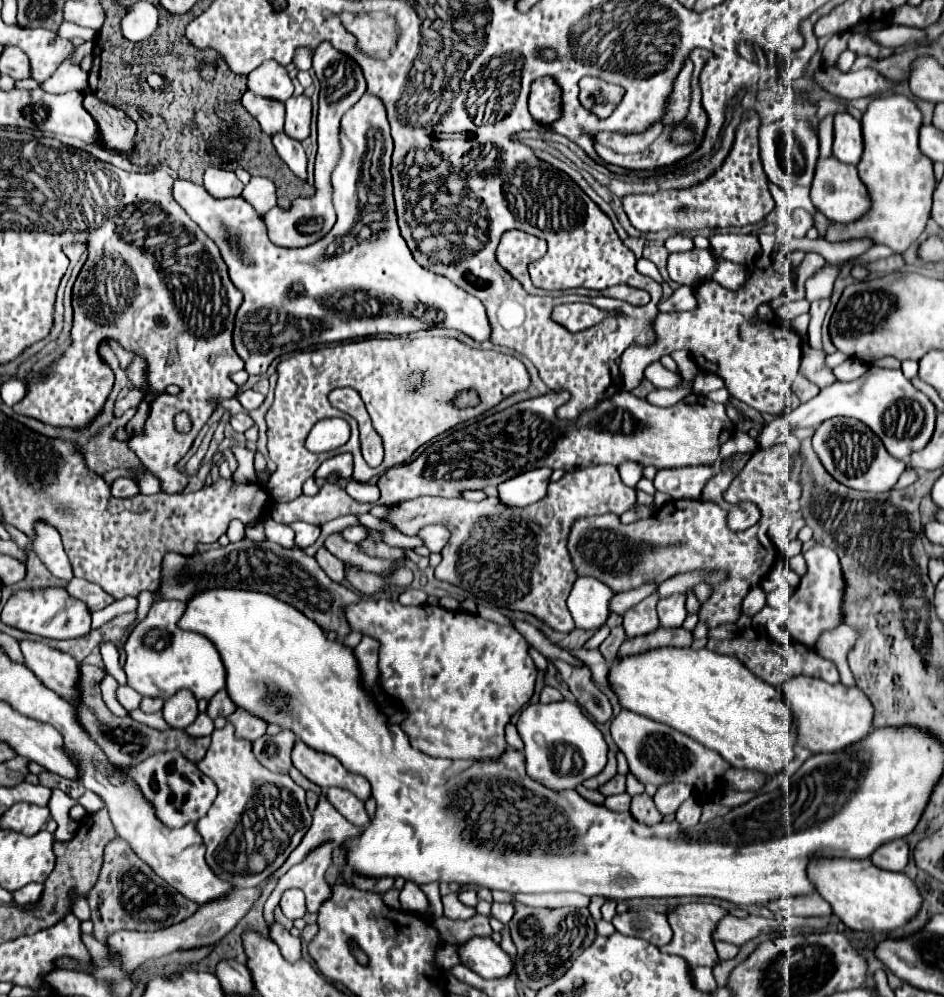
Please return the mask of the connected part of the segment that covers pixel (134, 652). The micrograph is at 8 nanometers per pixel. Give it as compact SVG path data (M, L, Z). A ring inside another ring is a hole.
M153 605L147 617L133 629L125 643L125 673L129 687L143 697L167 699L181 689L189 689L197 699L211 699L219 689L225 687L225 667L221 663L215 645L199 633L183 631L177 627L181 613L179 607Z

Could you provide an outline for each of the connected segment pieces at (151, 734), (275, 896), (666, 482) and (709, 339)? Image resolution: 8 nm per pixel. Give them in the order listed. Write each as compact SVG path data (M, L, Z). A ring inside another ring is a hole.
M81 663L79 665L79 689L83 689L83 705L77 705L75 711L77 711L77 717L79 717L79 723L87 729L87 735L99 743L99 747L105 751L105 755L115 761L115 765L119 767L133 767L141 761L145 761L147 757L151 757L153 753L159 753L159 751L167 751L167 749L177 749L181 751L189 761L197 763L199 759L203 759L203 755L207 753L209 749L209 739L211 737L189 737L183 729L167 729L167 731L157 731L157 729L151 729L143 723L137 723L129 717L115 717L107 705L103 703L101 699L101 693L99 693L99 681L103 679L105 671L99 669L99 667L93 667L93 665L85 665Z
M327 841L325 845L313 849L299 865L291 867L277 883L275 891L271 893L264 905L264 918L271 921L275 907L279 905L281 896L287 889L301 889L307 895L307 911L319 913L321 903L331 897L331 885L325 881L325 871L331 865L331 853L337 845Z
M731 457L725 459L725 461L719 461L715 465L691 465L691 467L677 467L677 469L659 469L655 479L653 479L653 485L655 485L657 491L667 493L671 499L699 499L705 483L711 477L715 477L717 473L721 473L727 467L729 461L731 461Z
M757 259L757 263L751 265L749 269L749 279L747 283L737 289L737 291L729 291L729 289L723 289L719 283L715 281L705 281L703 285L697 285L695 287L695 297L697 297L697 307L693 311L682 312L682 319L679 319L679 313L657 313L655 321L651 323L651 329L655 331L655 343L651 345L629 345L625 349L625 353L622 354L619 364L620 373L623 381L623 388L626 391L631 391L641 383L643 379L643 371L647 365L651 365L653 361L659 361L663 355L669 355L677 349L687 349L697 367L703 371L711 371L715 375L719 375L725 383L727 383L727 389L733 397L737 397L739 401L747 403L749 407L757 409L759 413L773 413L773 415L781 415L785 413L785 409L793 403L793 381L797 377L797 371L799 371L799 363L801 363L801 338L792 329L783 326L779 326L773 322L761 323L761 325L753 325L749 327L749 321L751 317L755 315L757 307L763 303L763 301L769 301L769 299L775 299L779 295L783 295L787 291L787 281L789 277L787 275L779 275L771 269L767 269L763 265L761 259Z

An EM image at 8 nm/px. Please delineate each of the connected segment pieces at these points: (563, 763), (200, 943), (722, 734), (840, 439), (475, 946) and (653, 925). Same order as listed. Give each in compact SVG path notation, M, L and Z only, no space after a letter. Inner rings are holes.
M569 701L559 703L537 703L523 709L519 723L519 735L525 743L525 759L527 759L527 775L533 781L539 781L547 789L565 791L575 789L583 781L595 777L607 765L607 743L601 731L587 719L579 705Z
M255 887L255 889L233 889L221 901L207 903L207 905L199 907L193 917L189 917L189 919L185 919L185 921L181 921L177 925L171 925L167 929L161 929L161 931L153 931L153 933L119 931L119 933L113 933L107 939L107 949L109 949L111 955L119 955L121 957L121 969L127 973L127 971L135 969L135 965L141 965L141 961L147 961L147 959L153 959L153 957L163 957L163 955L175 953L175 951L189 951L189 949L215 945L251 909L251 905L259 899L259 893L261 893L261 887Z
M659 647L647 653L615 659L609 671L609 687L617 695L623 709L683 731L701 745L717 751L733 767L755 769L773 777L775 773L781 773L795 755L795 717L791 707L783 701L781 691L765 681L759 681L733 657L723 657L719 653L711 653L709 649L693 651L687 647Z
M831 417L815 429L811 443L825 471L835 477L835 481L857 491L889 491L905 471L905 463L891 457L881 439L859 419Z
M473 937L457 947L459 959L485 979L499 979L511 973L509 955L491 937Z
M627 911L627 913L615 915L611 923L619 933L645 939L657 947L663 947L671 941L671 925L663 913Z

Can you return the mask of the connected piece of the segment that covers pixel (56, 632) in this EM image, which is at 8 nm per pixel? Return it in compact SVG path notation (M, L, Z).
M49 587L39 591L17 591L1 613L3 623L17 627L21 631L49 637L49 639L73 639L87 635L91 631L91 611L87 605L71 597L63 587Z

